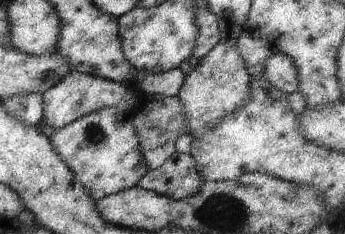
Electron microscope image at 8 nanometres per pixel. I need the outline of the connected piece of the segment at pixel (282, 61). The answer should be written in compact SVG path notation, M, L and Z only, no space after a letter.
M276 51L261 70L274 88L280 89L283 93L298 91L299 74L296 65L283 52Z

